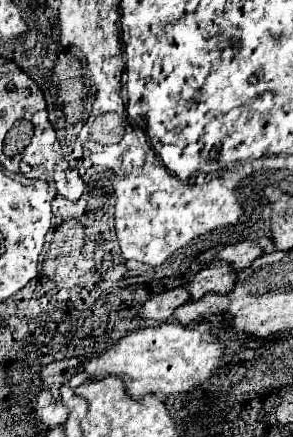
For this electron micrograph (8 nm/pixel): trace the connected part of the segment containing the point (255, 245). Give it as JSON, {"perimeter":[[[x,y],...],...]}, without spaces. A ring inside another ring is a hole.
{"perimeter":[[[242,241],[242,243],[222,249],[218,257],[228,261],[234,269],[244,269],[244,267],[250,267],[252,261],[258,259],[262,253],[264,253],[264,249],[260,247],[258,241]]]}

